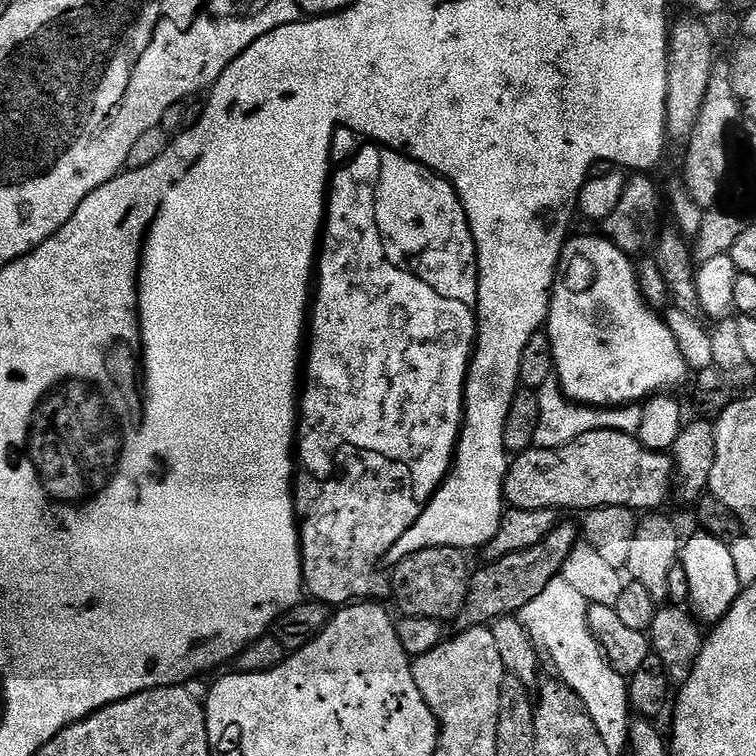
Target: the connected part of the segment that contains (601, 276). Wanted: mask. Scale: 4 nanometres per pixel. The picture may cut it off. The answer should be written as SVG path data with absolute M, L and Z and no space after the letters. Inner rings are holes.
M600 234L575 236L565 243L560 252L546 321L554 376L560 382L564 397L574 404L587 404L589 408L618 408L643 402L665 390L676 390L672 388L678 387L690 376L690 369L678 350L673 334L644 301L638 272L628 253Z

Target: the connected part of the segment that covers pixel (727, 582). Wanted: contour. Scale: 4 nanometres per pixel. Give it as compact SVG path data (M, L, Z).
M700 530L697 533L697 536L692 536L689 540L687 537L682 544L682 563L686 578L690 581L688 604L692 615L701 625L715 626L728 613L730 606L734 606L734 602L740 597L742 586L738 582L734 558L728 544L709 532Z

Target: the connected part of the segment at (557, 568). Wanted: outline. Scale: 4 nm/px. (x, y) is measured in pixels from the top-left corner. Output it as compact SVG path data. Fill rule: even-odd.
M558 522L538 546L522 550L518 554L506 554L500 560L485 563L471 573L468 593L462 613L463 623L468 626L488 626L503 616L516 616L528 602L533 602L552 579L559 577L564 563L578 543L578 528Z

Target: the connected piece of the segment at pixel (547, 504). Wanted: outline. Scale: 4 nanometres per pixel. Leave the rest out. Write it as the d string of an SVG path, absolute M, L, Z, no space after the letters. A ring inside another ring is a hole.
M590 430L582 438L574 438L561 448L537 448L521 452L509 463L504 479L504 499L511 507L522 510L542 510L543 508L605 508L622 506L633 510L660 510L674 492L674 465L671 455L663 452L651 452L642 446L630 432L618 430Z

